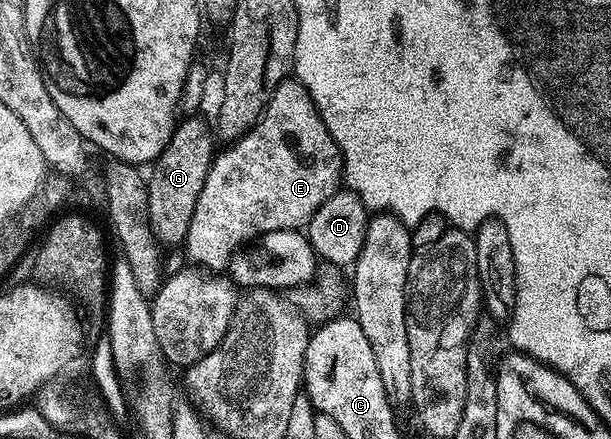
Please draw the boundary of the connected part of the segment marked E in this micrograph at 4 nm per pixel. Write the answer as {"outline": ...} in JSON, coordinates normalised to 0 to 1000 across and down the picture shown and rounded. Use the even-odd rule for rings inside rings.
{"outline":[[[484,182],[458,187],[421,280],[394,314],[370,333],[375,335],[363,351],[360,344],[350,358],[339,392],[339,419],[332,419],[332,437],[326,437],[319,492],[313,492],[300,554],[300,569],[309,576],[311,592],[324,597],[316,601],[337,606],[342,620],[367,617],[391,569],[434,533],[504,517],[516,483],[535,465],[538,449],[552,440],[561,415],[558,349],[542,301],[535,301],[535,282],[529,282],[502,200]]]}

